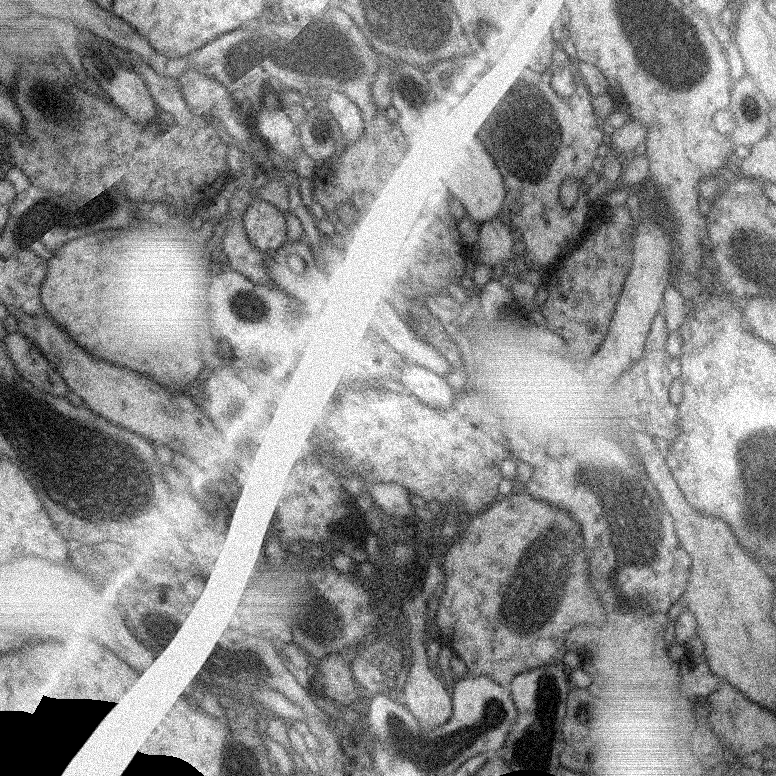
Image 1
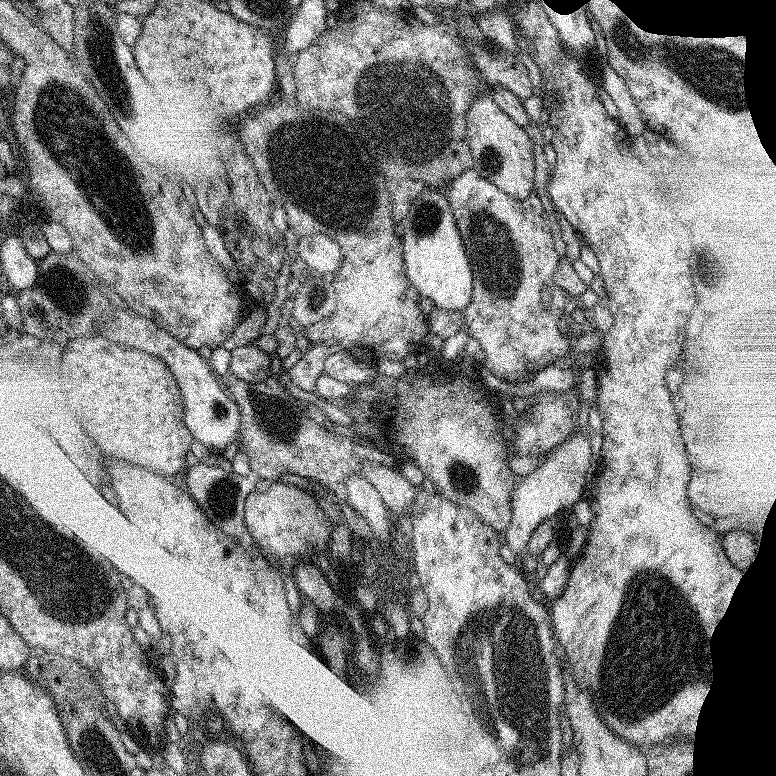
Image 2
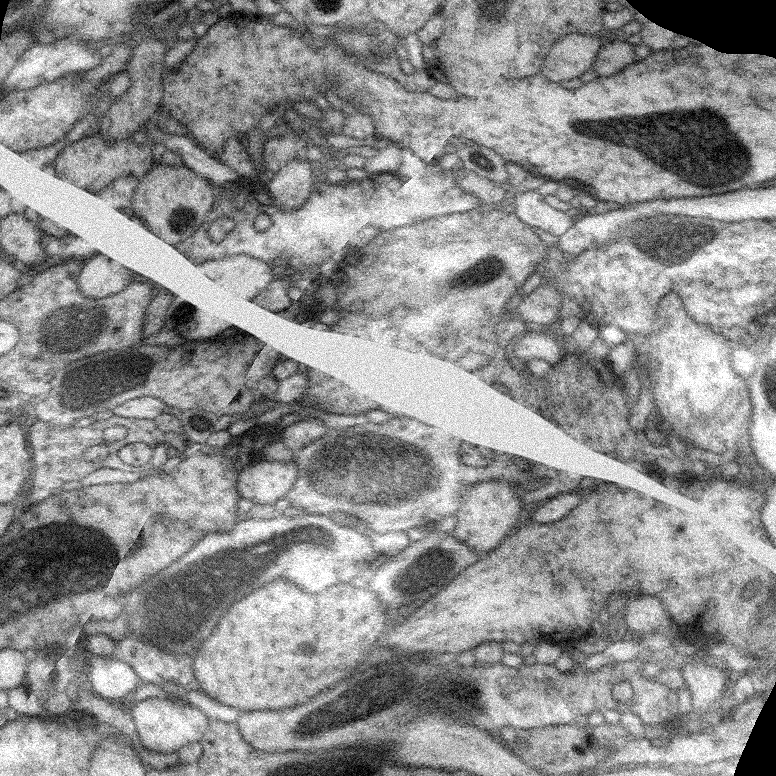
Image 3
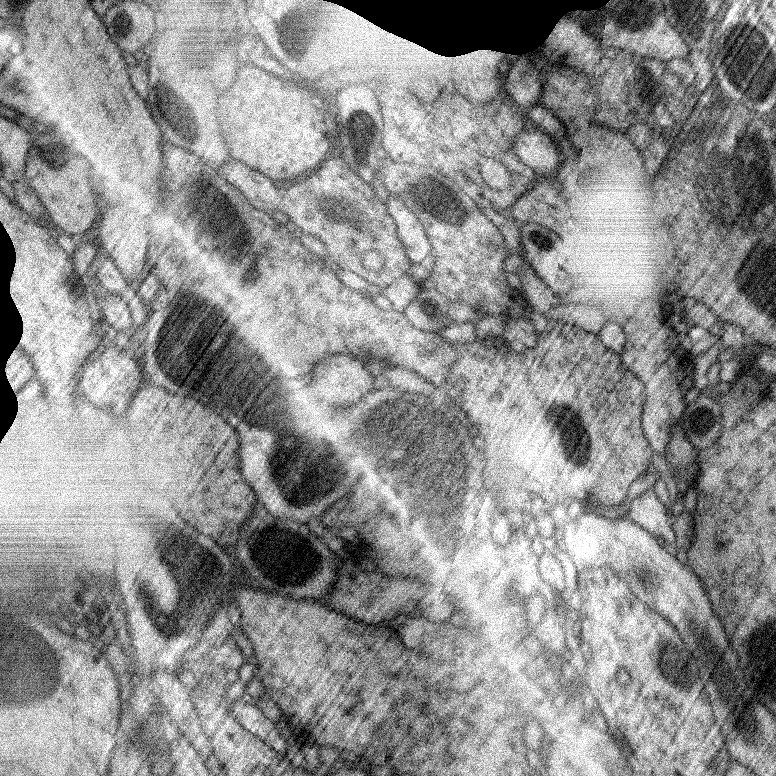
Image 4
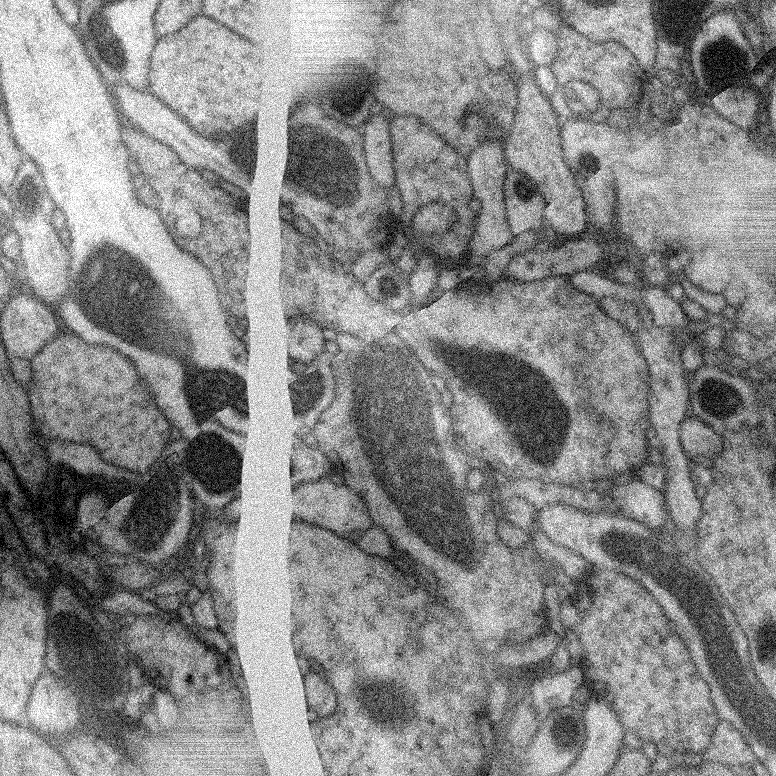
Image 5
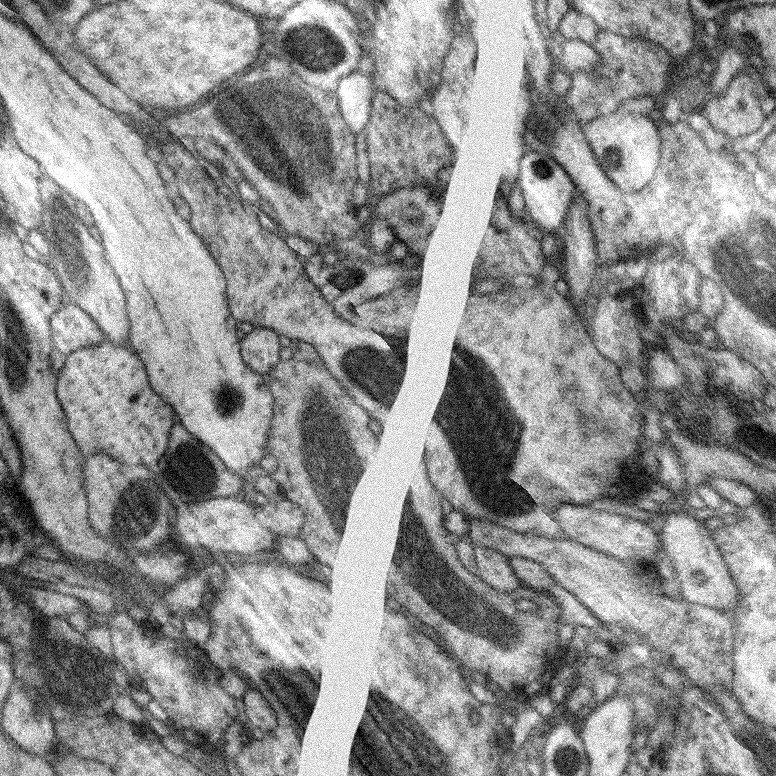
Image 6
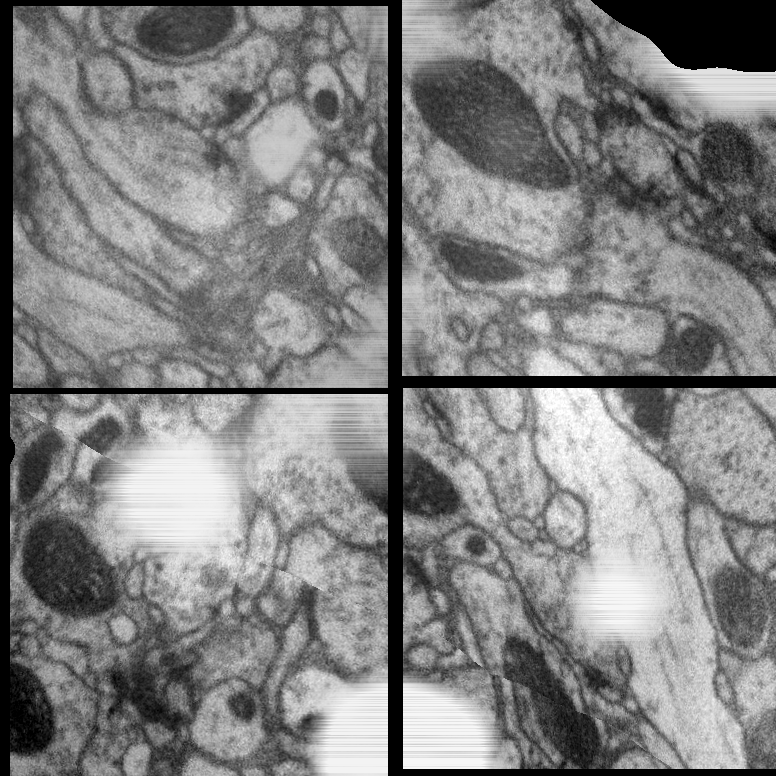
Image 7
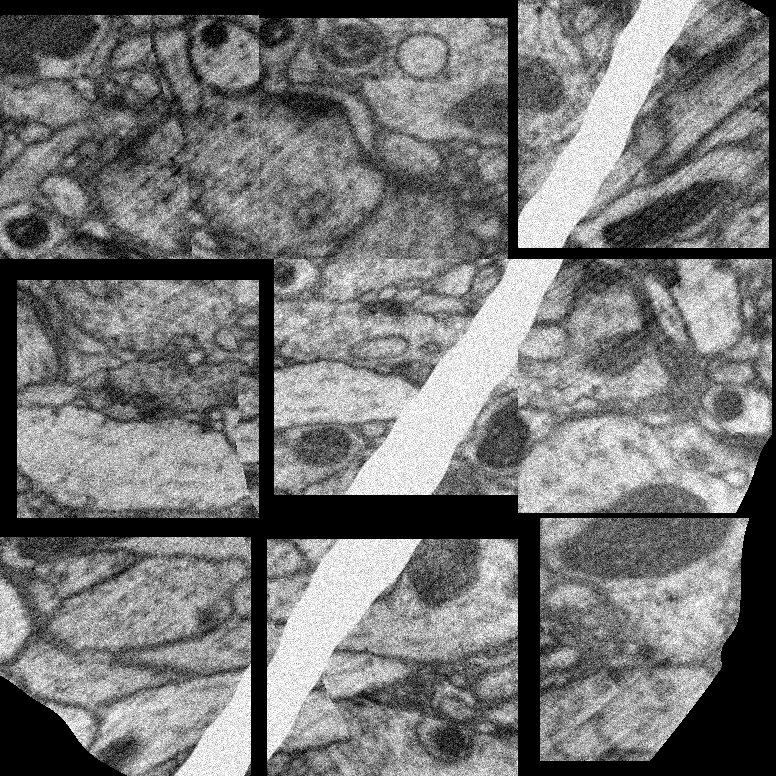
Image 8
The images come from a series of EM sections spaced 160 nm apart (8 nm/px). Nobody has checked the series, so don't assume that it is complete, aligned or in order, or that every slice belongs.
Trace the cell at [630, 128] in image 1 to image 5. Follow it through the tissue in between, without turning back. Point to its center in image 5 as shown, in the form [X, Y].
[580, 254]

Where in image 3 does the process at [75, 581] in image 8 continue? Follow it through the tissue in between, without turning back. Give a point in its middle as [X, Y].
[161, 725]

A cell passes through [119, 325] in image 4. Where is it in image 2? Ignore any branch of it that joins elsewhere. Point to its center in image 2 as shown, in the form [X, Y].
[20, 270]

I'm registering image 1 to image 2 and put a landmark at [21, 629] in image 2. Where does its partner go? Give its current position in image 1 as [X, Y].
[53, 533]

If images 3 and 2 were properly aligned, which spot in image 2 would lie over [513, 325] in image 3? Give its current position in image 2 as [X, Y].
[406, 503]

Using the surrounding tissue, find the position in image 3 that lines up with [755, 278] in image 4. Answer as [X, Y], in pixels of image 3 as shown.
[324, 85]

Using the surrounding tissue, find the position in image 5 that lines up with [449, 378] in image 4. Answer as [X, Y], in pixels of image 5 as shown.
[419, 320]

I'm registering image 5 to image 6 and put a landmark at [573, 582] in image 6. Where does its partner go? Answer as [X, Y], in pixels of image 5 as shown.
[582, 539]

